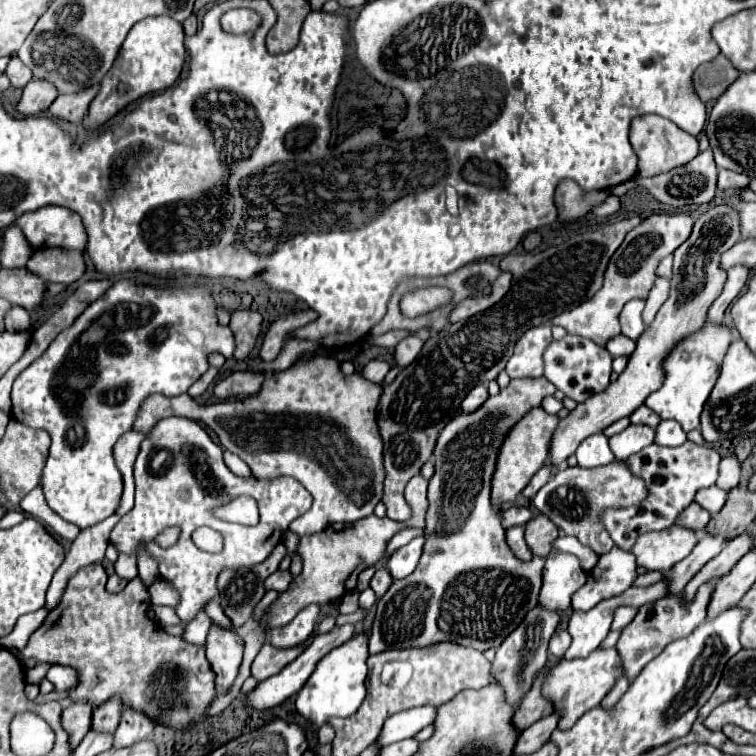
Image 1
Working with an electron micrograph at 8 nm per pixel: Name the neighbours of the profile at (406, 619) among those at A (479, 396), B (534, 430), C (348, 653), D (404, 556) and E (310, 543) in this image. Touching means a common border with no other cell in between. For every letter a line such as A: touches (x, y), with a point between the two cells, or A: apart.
A: touches (477, 408)
B: touches (499, 452)
C: touches (368, 645)
D: touches (418, 561)
E: touches (427, 506)

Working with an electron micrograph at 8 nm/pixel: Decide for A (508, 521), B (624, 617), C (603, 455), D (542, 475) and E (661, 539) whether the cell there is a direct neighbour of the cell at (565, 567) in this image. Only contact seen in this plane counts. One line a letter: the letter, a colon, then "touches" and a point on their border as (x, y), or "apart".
A: apart
B: apart
C: apart
D: apart
E: apart

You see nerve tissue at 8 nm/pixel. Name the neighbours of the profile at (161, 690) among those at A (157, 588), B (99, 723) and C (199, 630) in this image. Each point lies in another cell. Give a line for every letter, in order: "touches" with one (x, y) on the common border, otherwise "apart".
A: touches (149, 595)
B: touches (104, 703)
C: touches (190, 643)

